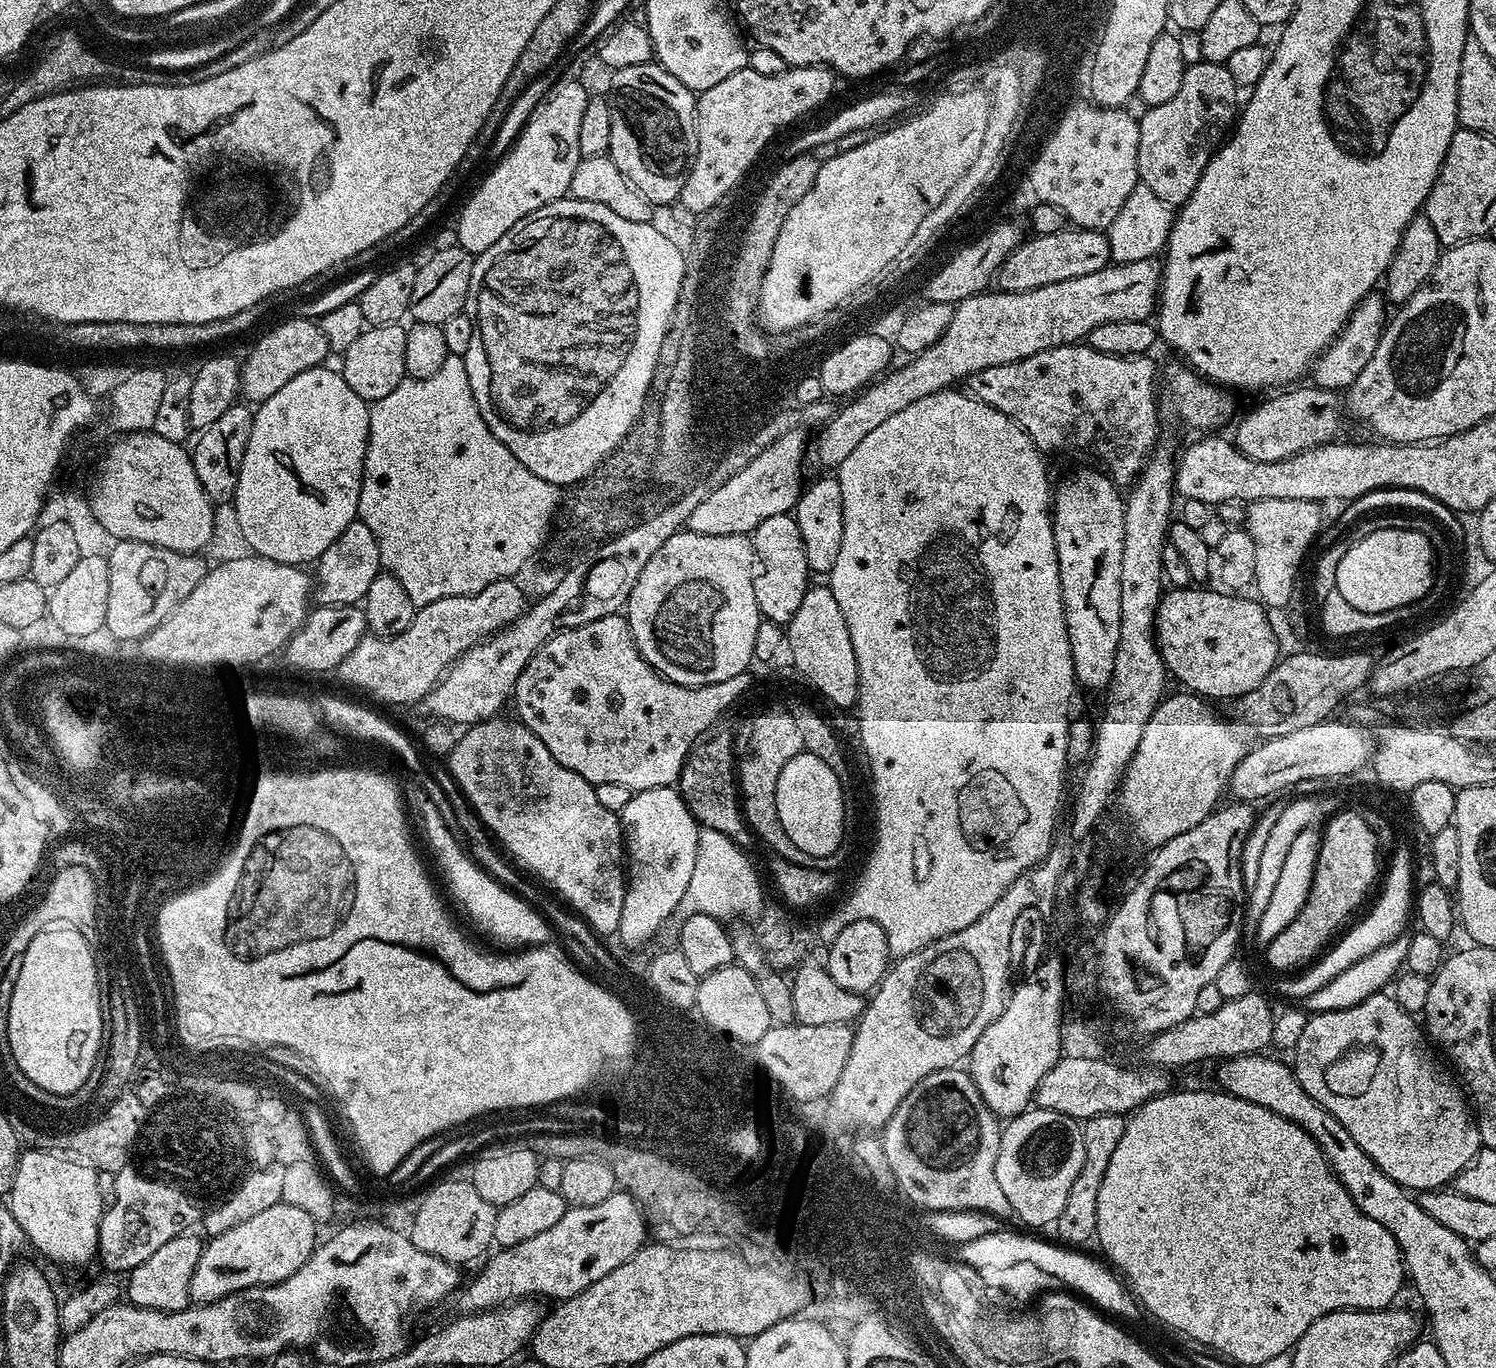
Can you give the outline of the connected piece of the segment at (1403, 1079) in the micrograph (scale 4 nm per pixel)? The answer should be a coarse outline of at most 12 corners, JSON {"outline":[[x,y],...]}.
{"outline":[[1383,990],[1318,1012],[1302,1090],[1405,1190],[1480,1153],[1465,1093]]}

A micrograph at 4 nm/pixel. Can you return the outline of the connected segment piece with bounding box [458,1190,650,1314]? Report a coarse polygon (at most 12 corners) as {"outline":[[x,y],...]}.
{"outline":[[624,1190],[565,1207],[459,1289],[464,1314],[574,1294],[649,1236]]}

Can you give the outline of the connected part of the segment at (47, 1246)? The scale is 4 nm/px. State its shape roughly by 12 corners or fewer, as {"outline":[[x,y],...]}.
{"outline":[[20,1153],[6,1203],[56,1264],[97,1259],[90,1166]]}

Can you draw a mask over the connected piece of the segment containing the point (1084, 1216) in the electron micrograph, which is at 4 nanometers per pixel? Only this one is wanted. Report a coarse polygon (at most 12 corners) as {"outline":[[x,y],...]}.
{"outline":[[1126,1120],[1083,1121],[1086,1158],[1054,1231],[1068,1246],[1096,1234],[1098,1190]]}

